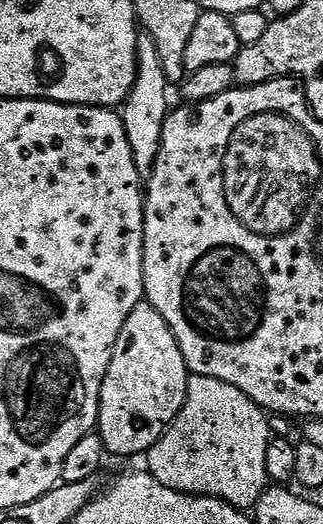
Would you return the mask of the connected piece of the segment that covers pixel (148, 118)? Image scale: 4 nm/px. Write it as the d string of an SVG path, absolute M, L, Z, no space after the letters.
M146 34L140 35L139 38L137 62L139 65L135 71L135 85L121 105L121 115L125 126L125 138L129 140L129 150L132 151L135 168L140 174L147 174L155 167L157 154L161 150L161 134L169 111L167 105L169 85L161 70L153 38L149 38Z

